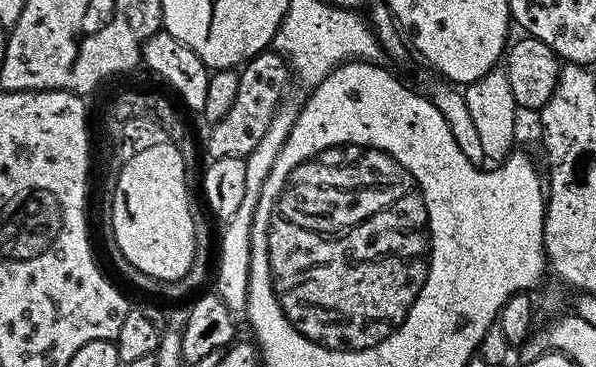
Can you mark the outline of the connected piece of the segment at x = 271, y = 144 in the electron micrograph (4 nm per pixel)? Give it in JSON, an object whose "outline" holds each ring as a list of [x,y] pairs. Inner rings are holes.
{"outline":[[[275,122],[270,129],[260,138],[260,146],[252,150],[250,156],[245,157],[246,161],[246,193],[244,202],[236,210],[236,214],[229,217],[226,229],[222,232],[222,245],[218,248],[218,285],[216,291],[218,297],[228,306],[228,310],[235,314],[242,314],[246,311],[246,291],[248,291],[248,278],[250,277],[250,223],[254,217],[254,207],[258,201],[260,190],[264,186],[264,180],[272,170],[272,164],[276,162],[276,154],[284,146],[284,142],[290,133],[287,123]]]}

